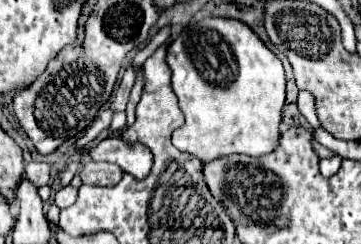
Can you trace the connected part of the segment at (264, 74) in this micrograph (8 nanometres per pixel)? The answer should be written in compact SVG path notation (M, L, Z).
M205 17L197 25L185 27L183 33L169 43L165 61L171 69L173 93L185 115L185 123L173 133L173 145L179 151L187 151L201 161L229 153L257 157L273 151L279 139L281 109L285 103L285 73L279 57L251 31L249 25L231 17Z

